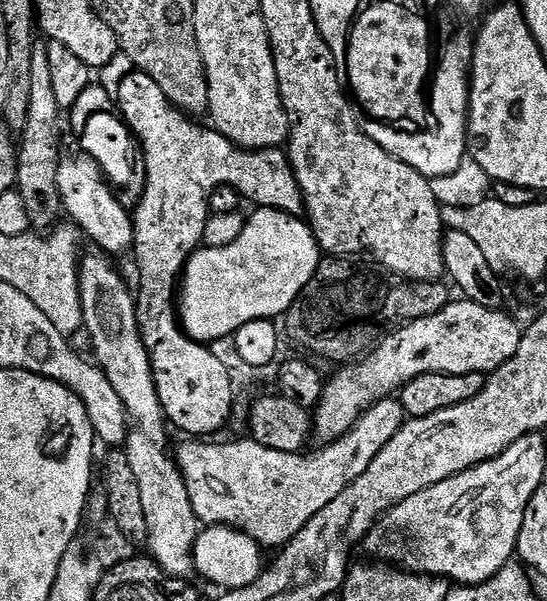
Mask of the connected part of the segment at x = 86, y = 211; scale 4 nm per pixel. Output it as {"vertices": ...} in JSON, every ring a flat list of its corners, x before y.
{"vertices":[[62,158,58,161,56,182,65,215,68,214,75,220,73,223,77,231,83,237,86,235,98,247,95,249,111,257,118,256,121,252,129,253,134,242,134,222,131,213,118,201,117,195,112,191,106,177,102,175,97,162,89,158,81,159,65,160]]}

